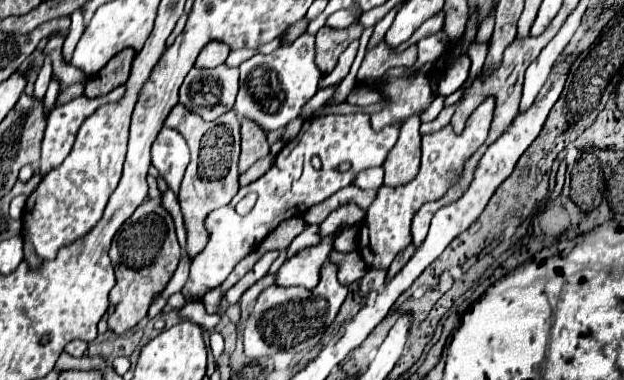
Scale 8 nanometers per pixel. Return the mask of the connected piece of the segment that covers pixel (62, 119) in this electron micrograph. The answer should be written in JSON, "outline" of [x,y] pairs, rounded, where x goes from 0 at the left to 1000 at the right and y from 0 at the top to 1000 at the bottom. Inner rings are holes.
{"outline":[[[188,226],[168,253],[155,253],[155,258],[127,253],[117,268],[82,289],[72,363],[69,363],[69,389],[66,389],[66,463],[91,442],[107,416],[133,316],[146,305],[168,268],[188,268],[197,253],[197,242],[200,232]]]}

